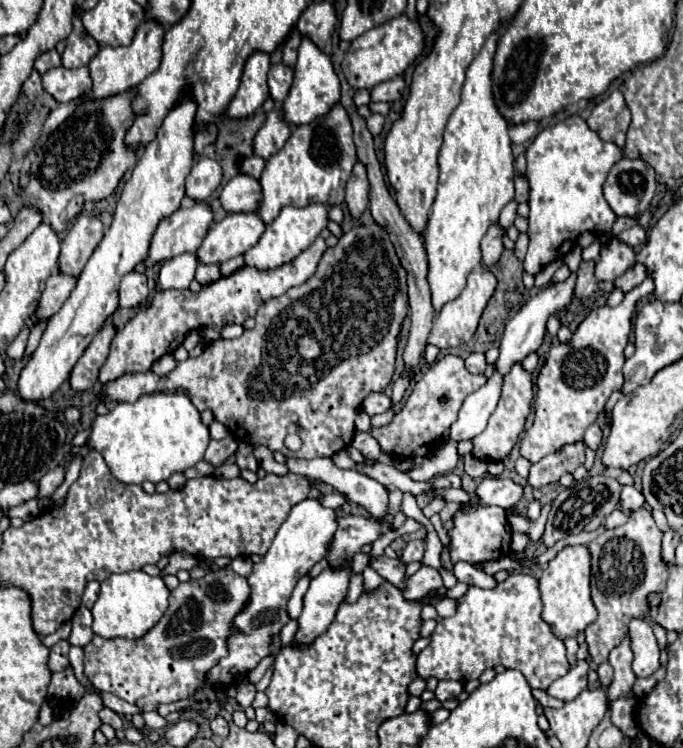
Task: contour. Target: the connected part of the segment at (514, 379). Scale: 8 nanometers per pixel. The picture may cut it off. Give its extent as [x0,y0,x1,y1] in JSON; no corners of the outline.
[472,363,534,461]

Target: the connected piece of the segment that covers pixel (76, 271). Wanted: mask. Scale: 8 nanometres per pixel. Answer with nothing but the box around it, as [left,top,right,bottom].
[58,215,104,277]

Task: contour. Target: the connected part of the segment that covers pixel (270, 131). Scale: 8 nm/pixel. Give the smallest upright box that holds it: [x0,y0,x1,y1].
[254,111,292,159]

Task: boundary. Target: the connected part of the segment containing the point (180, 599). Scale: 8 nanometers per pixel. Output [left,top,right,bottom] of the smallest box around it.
[84,567,248,711]

